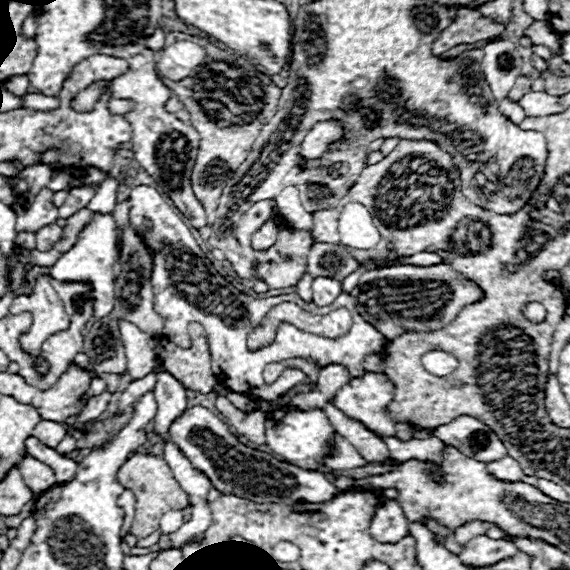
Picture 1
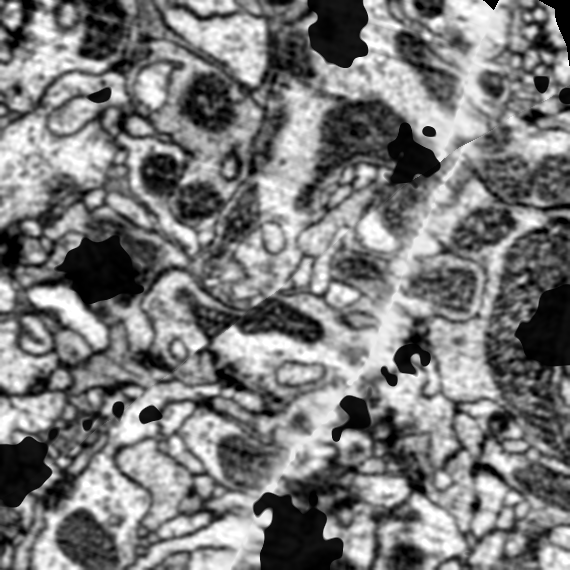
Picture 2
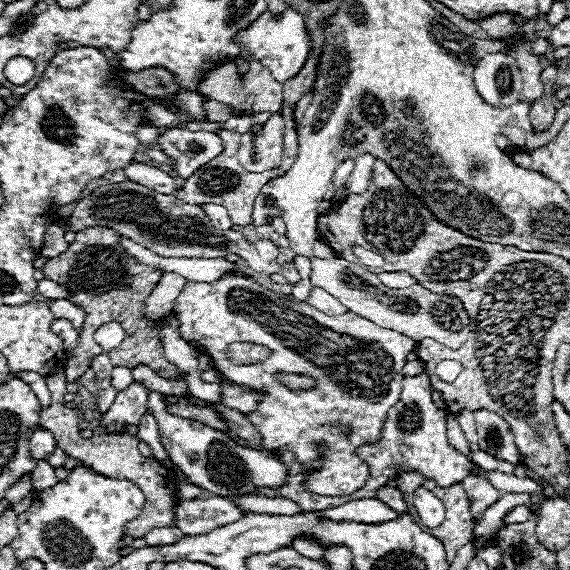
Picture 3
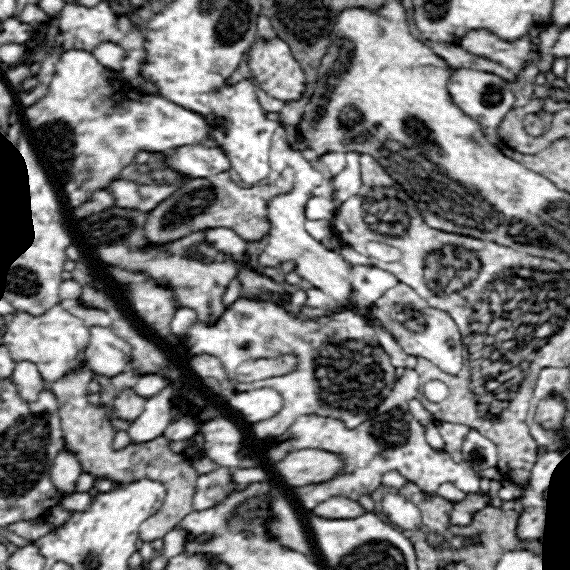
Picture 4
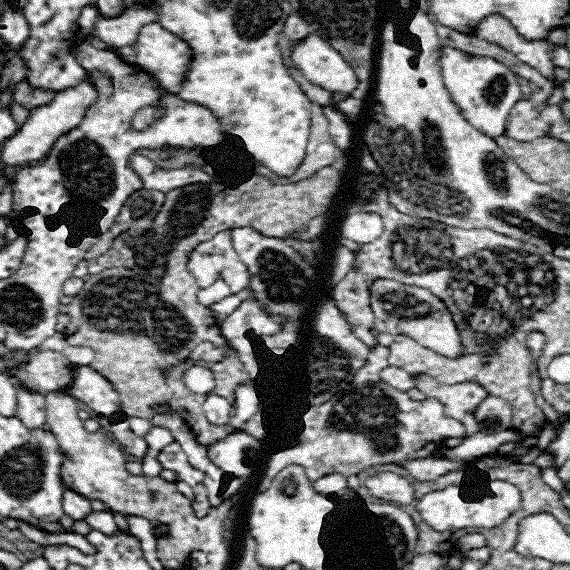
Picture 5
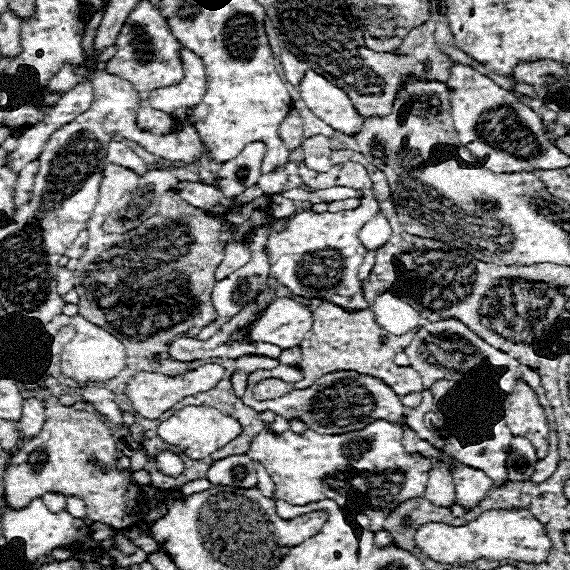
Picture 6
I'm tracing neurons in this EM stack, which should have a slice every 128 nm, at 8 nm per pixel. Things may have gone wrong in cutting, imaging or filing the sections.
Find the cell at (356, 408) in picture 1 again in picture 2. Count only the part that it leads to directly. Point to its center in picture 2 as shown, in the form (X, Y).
(402, 395)

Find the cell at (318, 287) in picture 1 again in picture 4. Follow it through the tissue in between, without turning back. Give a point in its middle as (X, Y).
(318, 299)

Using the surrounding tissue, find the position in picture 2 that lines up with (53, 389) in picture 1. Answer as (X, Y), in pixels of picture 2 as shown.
(27, 397)

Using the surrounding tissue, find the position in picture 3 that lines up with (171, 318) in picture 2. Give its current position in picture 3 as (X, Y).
(184, 284)

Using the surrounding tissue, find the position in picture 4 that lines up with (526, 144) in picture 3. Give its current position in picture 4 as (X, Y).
(519, 138)

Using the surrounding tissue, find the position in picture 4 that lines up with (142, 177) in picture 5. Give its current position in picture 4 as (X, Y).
(117, 196)

